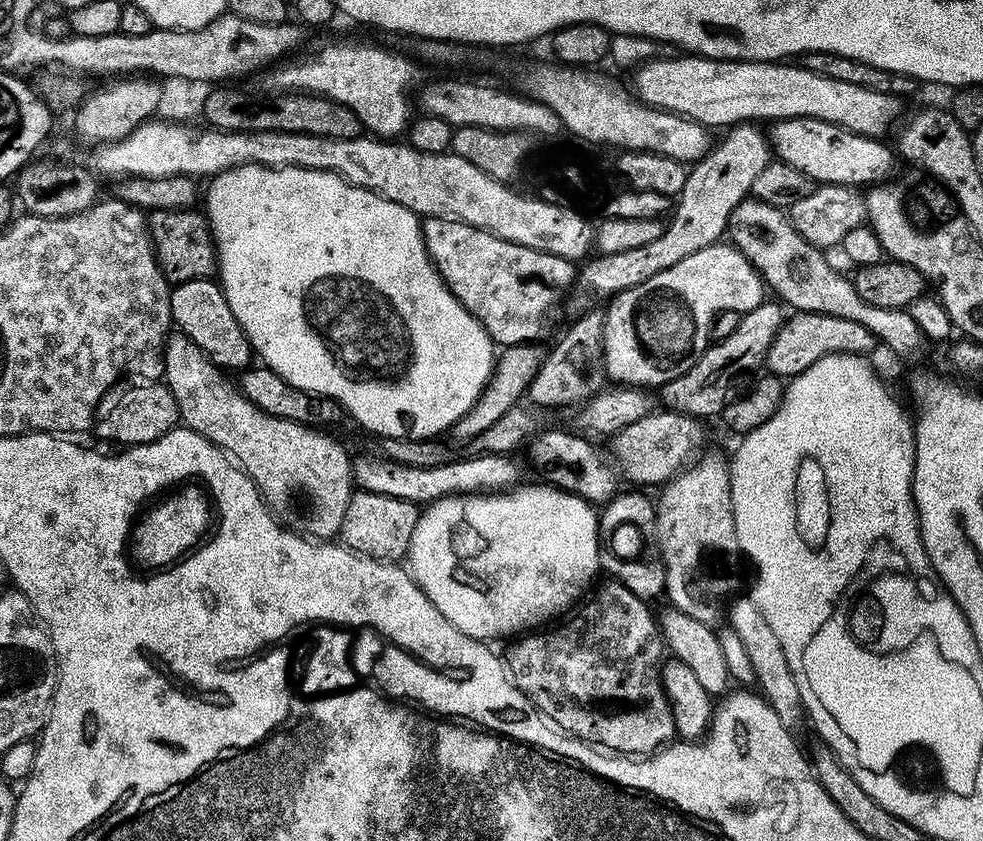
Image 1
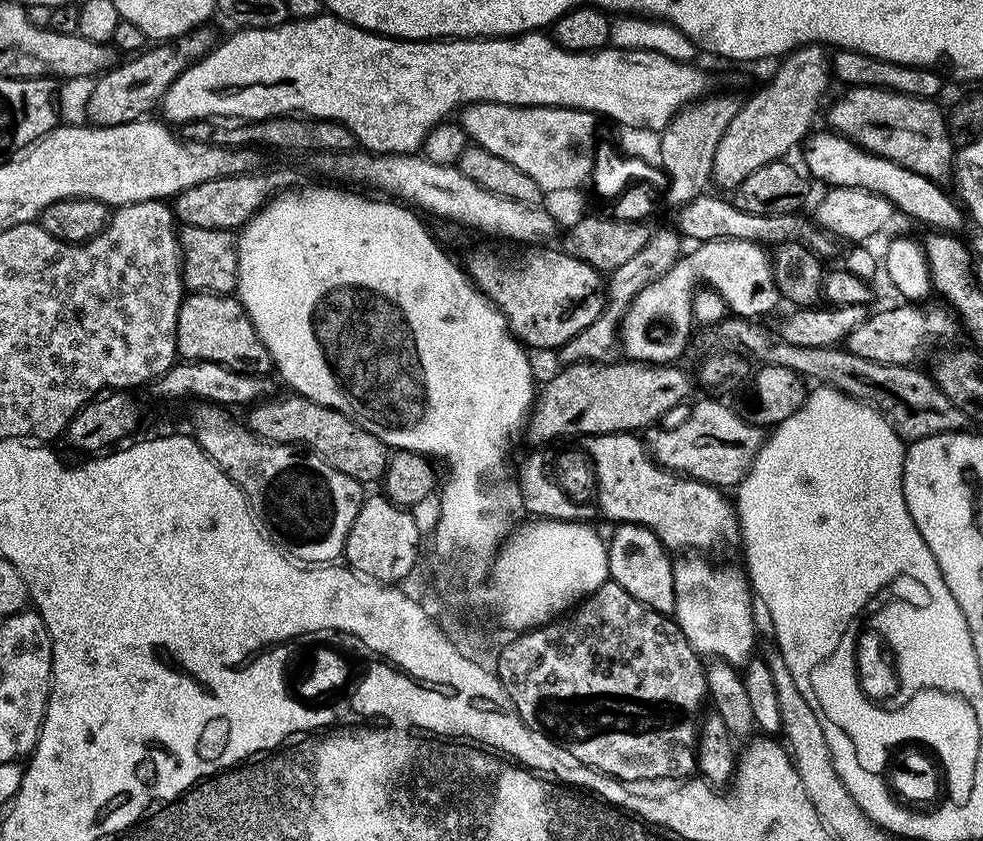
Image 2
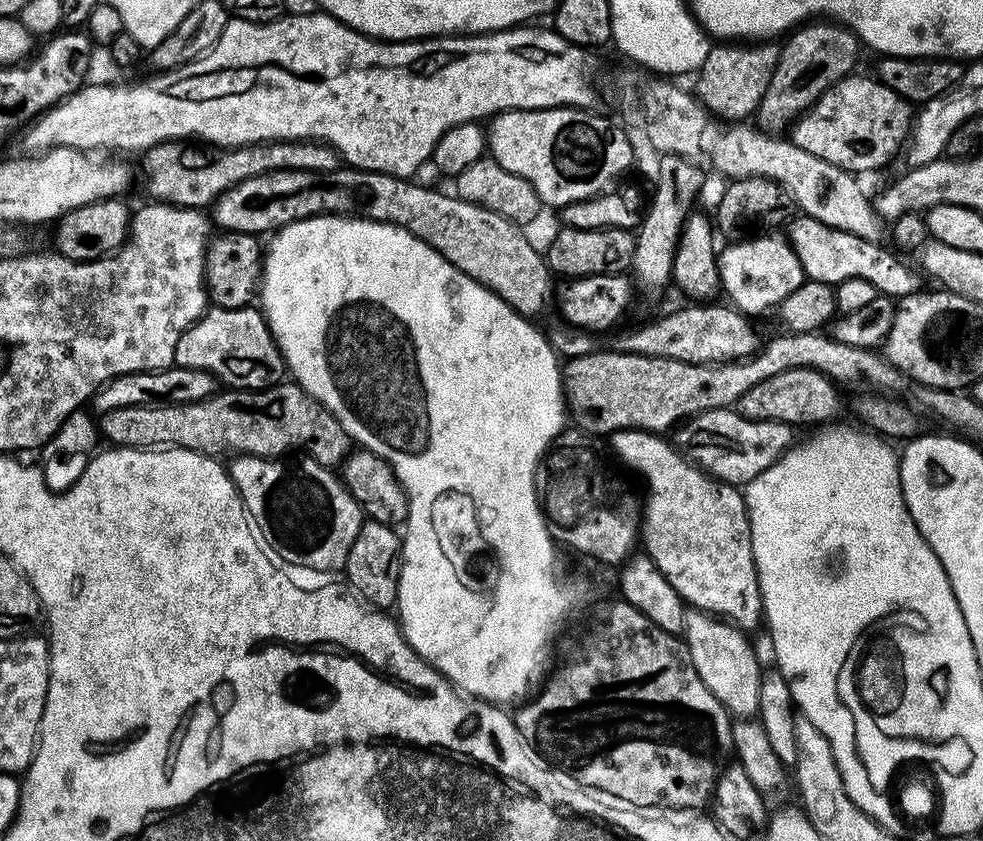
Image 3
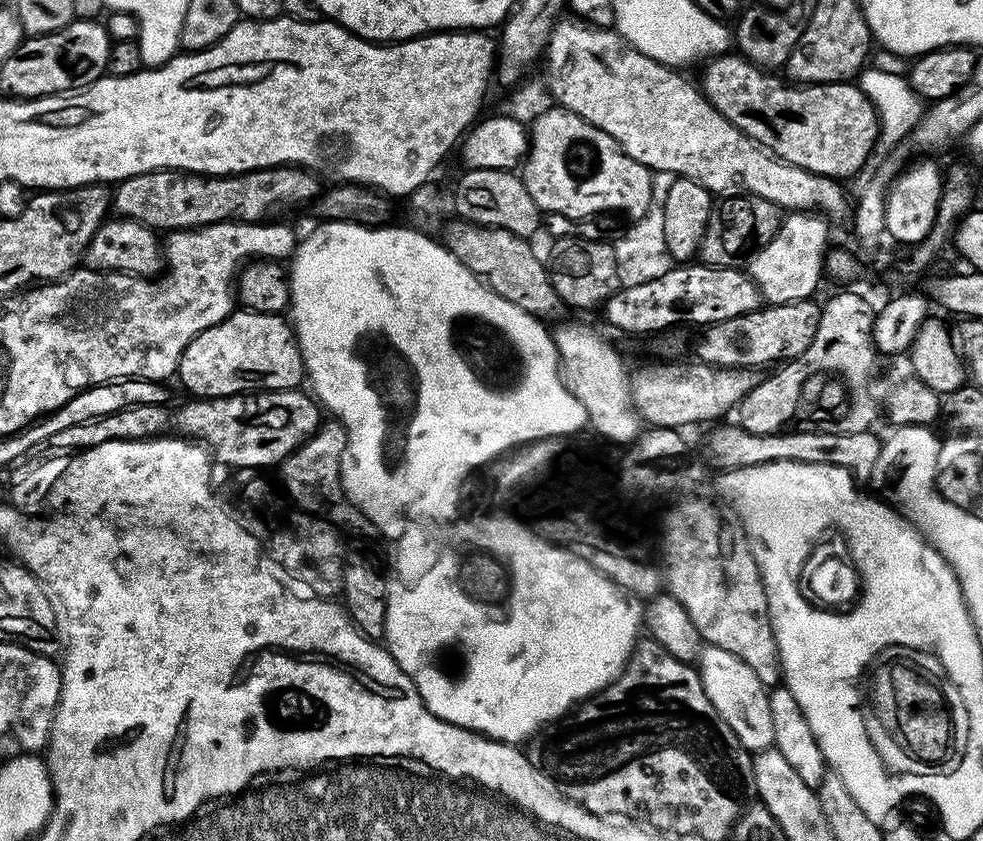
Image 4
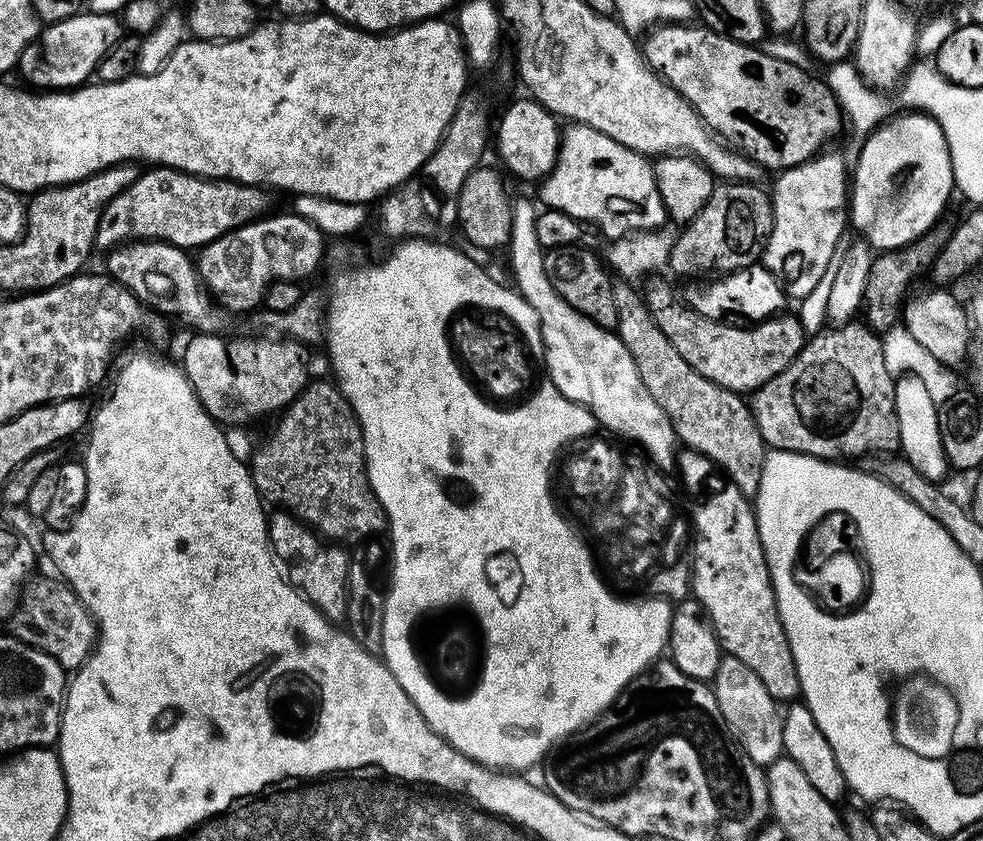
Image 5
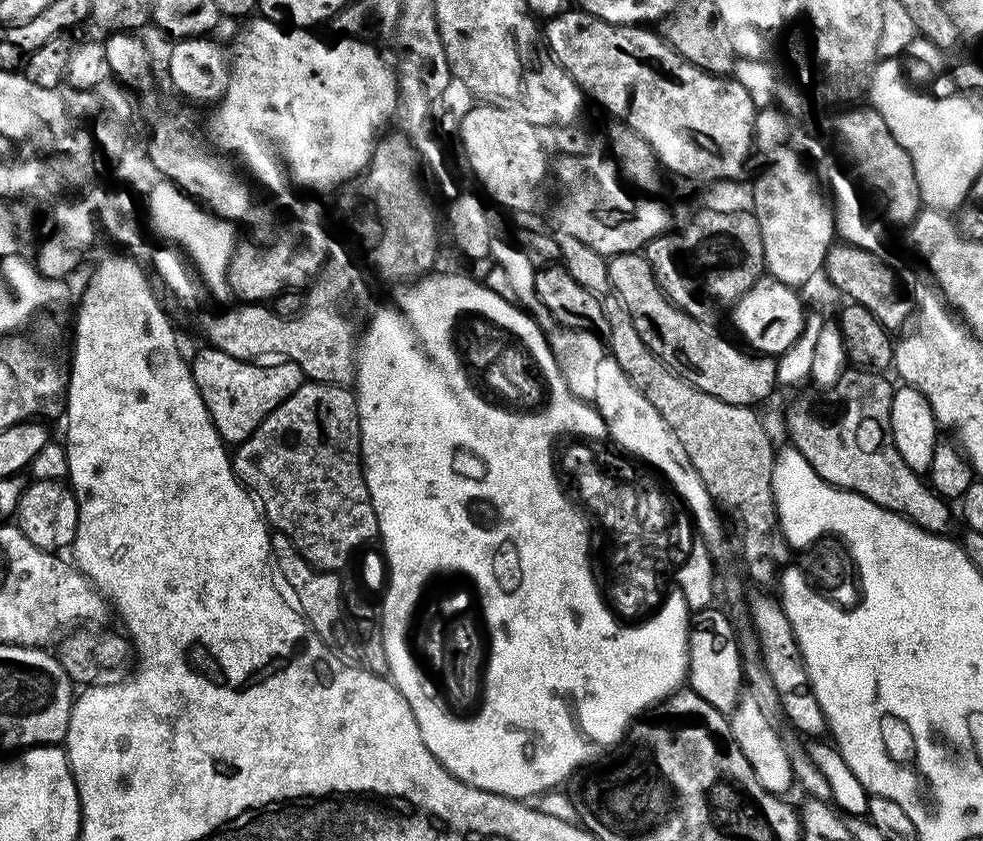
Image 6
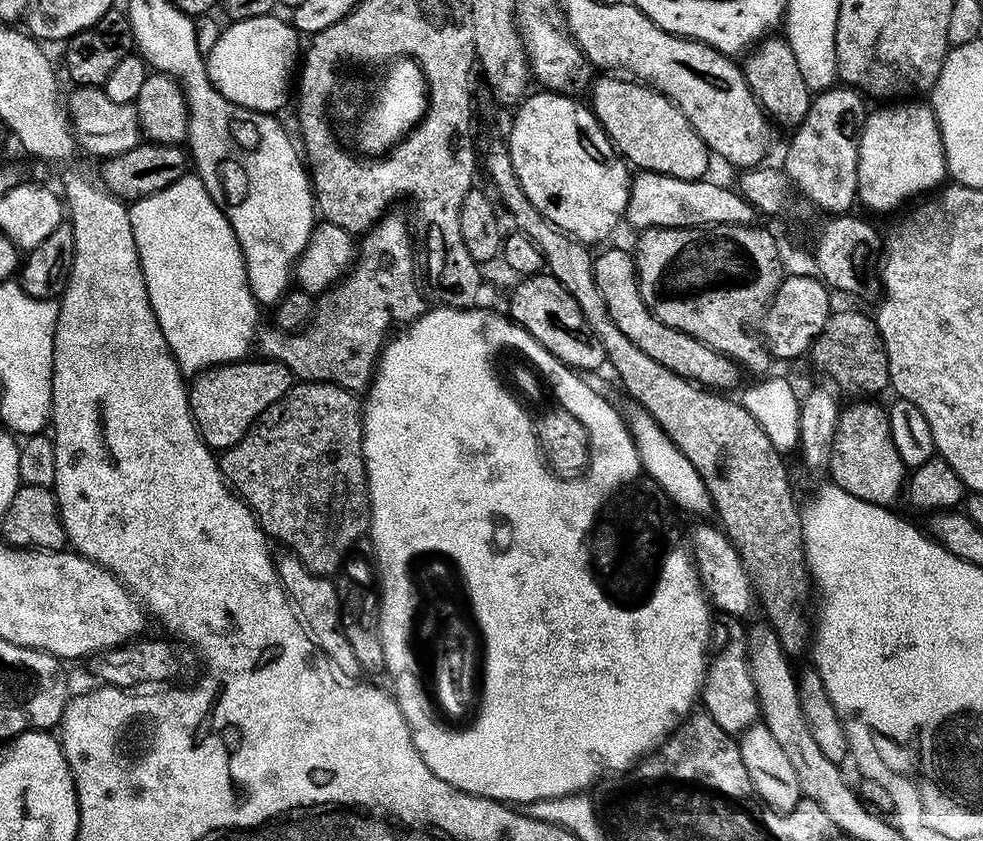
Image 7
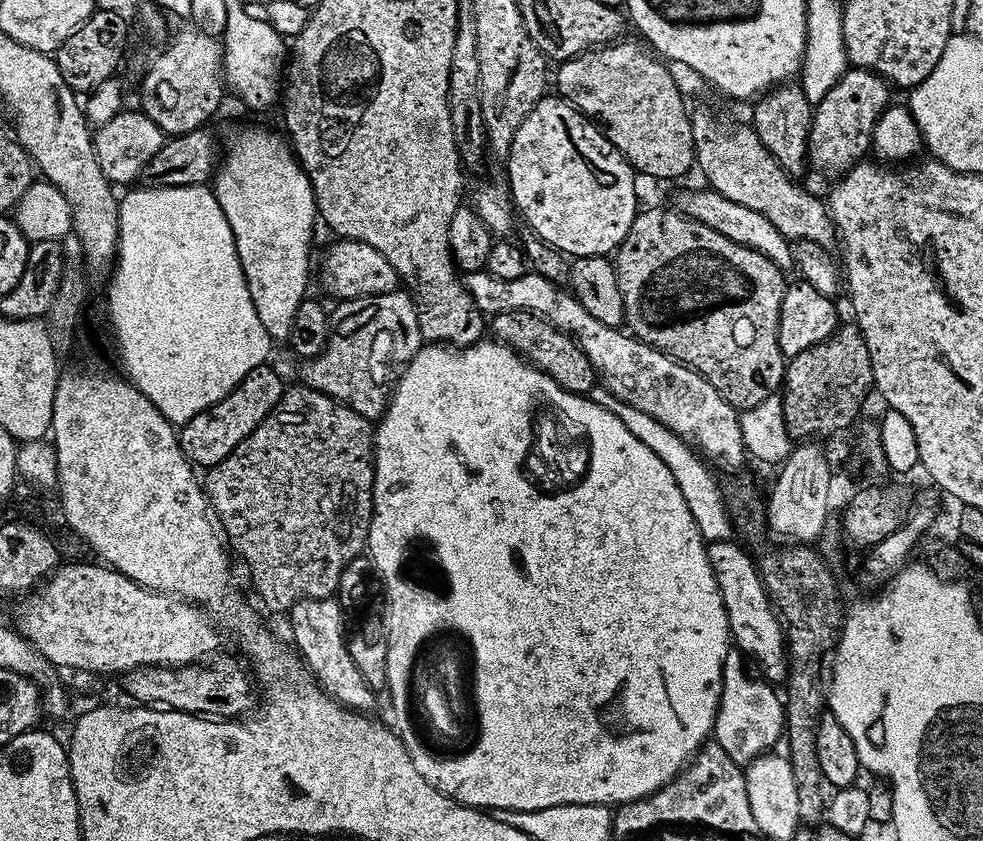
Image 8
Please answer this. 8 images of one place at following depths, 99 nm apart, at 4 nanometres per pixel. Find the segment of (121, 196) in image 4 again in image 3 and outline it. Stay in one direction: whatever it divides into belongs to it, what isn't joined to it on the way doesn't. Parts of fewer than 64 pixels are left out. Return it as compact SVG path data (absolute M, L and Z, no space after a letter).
M277 140L275 142L269 142L266 144L254 144L246 148L230 148L221 151L220 156L216 156L213 160L208 160L204 164L204 156L196 148L183 148L185 145L180 142L165 142L153 149L151 149L150 156L152 156L152 164L156 169L153 170L152 176L153 180L148 184L148 192L153 201L159 202L161 204L175 204L178 208L199 208L201 210L207 209L209 206L216 203L217 198L223 194L226 190L230 190L234 186L238 186L242 182L246 182L246 178L258 178L262 174L270 174L271 172L278 172L280 170L304 170L306 172L333 172L335 168L341 167L342 161L340 158L340 153L336 149L332 148L328 144L321 144L315 140Z

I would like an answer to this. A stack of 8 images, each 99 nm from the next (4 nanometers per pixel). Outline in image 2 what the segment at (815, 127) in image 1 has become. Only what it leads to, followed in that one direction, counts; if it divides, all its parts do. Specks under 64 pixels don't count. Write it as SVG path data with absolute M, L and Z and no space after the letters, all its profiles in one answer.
M813 131L802 148L805 164L803 167L813 181L821 180L822 183L828 184L824 186L832 188L865 188L877 192L879 196L885 196L891 201L899 211L901 208L906 215L929 224L932 230L939 230L944 234L956 234L961 231L959 228L963 226L964 220L966 221L965 209L955 199L952 201L940 189L941 185L937 181L927 180L925 176L919 176L909 168L890 162L885 156L859 148L856 143L847 140L838 132L823 131Z

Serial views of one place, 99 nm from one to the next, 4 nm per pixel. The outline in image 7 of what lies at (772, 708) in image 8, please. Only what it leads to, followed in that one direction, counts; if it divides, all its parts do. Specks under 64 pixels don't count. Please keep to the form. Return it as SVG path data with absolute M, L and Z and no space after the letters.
M742 627L728 632L728 641L720 648L716 657L711 657L706 668L706 679L702 689L702 708L722 730L730 734L743 734L751 724L757 723L760 704L756 701L756 687L752 672L748 669L748 634Z

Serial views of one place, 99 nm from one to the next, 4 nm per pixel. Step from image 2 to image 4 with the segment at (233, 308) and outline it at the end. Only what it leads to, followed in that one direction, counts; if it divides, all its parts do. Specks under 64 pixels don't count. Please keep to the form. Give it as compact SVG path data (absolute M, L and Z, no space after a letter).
M233 310L222 322L199 332L186 346L178 369L178 380L196 398L299 389L305 376L304 359L291 323L280 314L247 310Z

